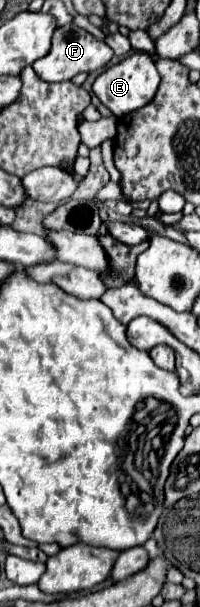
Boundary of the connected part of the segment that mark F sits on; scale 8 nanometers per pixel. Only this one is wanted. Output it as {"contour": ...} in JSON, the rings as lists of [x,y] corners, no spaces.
{"contour":[[[71,22],[55,30],[49,54],[33,62],[33,70],[45,82],[63,82],[63,80],[71,80],[79,72],[93,72],[93,70],[105,68],[111,62],[111,58],[113,58],[113,50],[103,40],[93,38],[89,32],[85,32],[83,28]]]}

